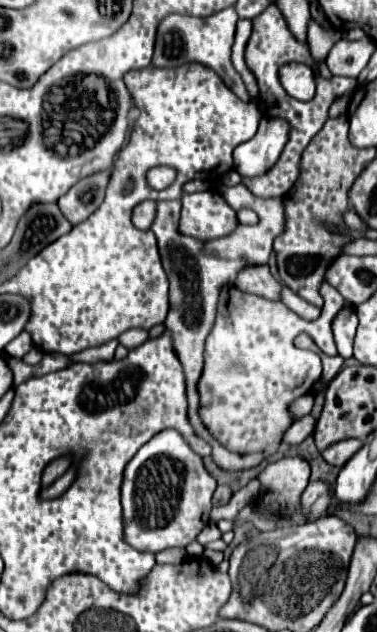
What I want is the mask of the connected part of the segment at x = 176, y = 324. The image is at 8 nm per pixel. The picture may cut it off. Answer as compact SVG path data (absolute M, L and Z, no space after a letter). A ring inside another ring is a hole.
M243 184L227 188L221 188L223 198L229 202L229 206L233 210L239 210L243 206L253 208L259 214L259 222L256 226L243 226L239 224L239 230L235 230L235 234L231 234L231 238L221 238L219 242L195 242L193 238L187 238L183 234L179 234L177 226L179 226L179 201L159 201L157 202L157 212L155 214L155 202L143 202L139 206L135 206L133 210L133 224L139 230L153 230L157 244L159 244L159 254L161 254L161 262L163 268L169 276L169 314L165 320L165 328L173 332L175 338L175 352L179 356L179 360L183 362L183 370L187 376L187 398L189 398L189 418L191 424L195 426L195 432L211 442L213 446L213 460L225 468L225 470L247 470L257 466L265 454L263 452L251 452L251 454L237 454L227 450L223 444L219 444L219 440L207 430L207 426L203 424L203 420L199 418L199 378L203 374L203 350L205 350L205 340L215 324L215 316L217 316L217 302L219 302L219 292L223 286L233 284L243 292L267 298L267 300L281 300L281 284L271 276L269 266L263 266L269 262L271 252L273 252L274 239L283 232L283 202L281 200L259 200L255 198ZM209 246L215 250L215 254L219 256L217 262L211 262L211 252Z

